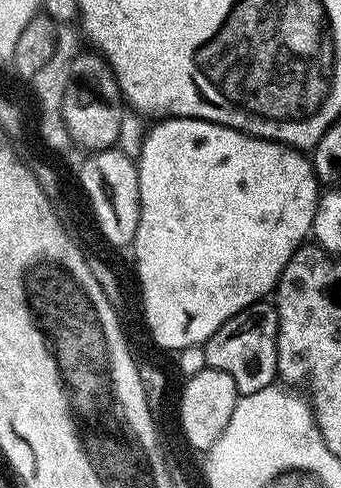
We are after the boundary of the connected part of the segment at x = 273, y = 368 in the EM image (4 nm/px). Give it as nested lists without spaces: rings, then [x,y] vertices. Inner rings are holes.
[[[260,302],[251,304],[245,310],[233,314],[233,318],[229,318],[229,322],[225,322],[221,326],[221,330],[217,330],[217,334],[213,334],[208,338],[206,344],[203,345],[206,367],[216,368],[225,374],[229,374],[229,378],[233,378],[233,382],[237,386],[240,396],[257,394],[257,390],[270,388],[276,383],[279,374],[277,370],[278,333],[279,315],[277,314],[274,303]]]

